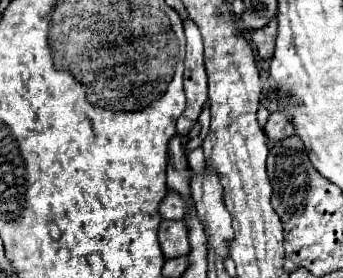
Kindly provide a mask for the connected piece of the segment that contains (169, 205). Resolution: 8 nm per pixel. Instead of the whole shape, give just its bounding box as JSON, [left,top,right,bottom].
[160,191,186,219]

